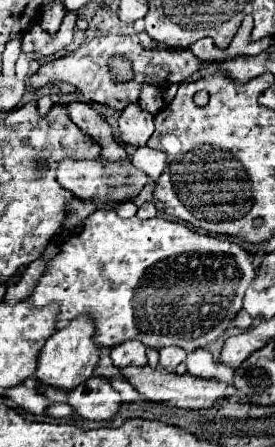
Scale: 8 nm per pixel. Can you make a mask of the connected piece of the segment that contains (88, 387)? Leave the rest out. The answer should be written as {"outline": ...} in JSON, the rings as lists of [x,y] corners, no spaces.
{"outline":[[[90,377],[86,385],[78,385],[74,393],[68,393],[68,403],[74,407],[74,411],[92,421],[110,421],[116,417],[122,397],[112,389],[108,379],[102,377]]]}

